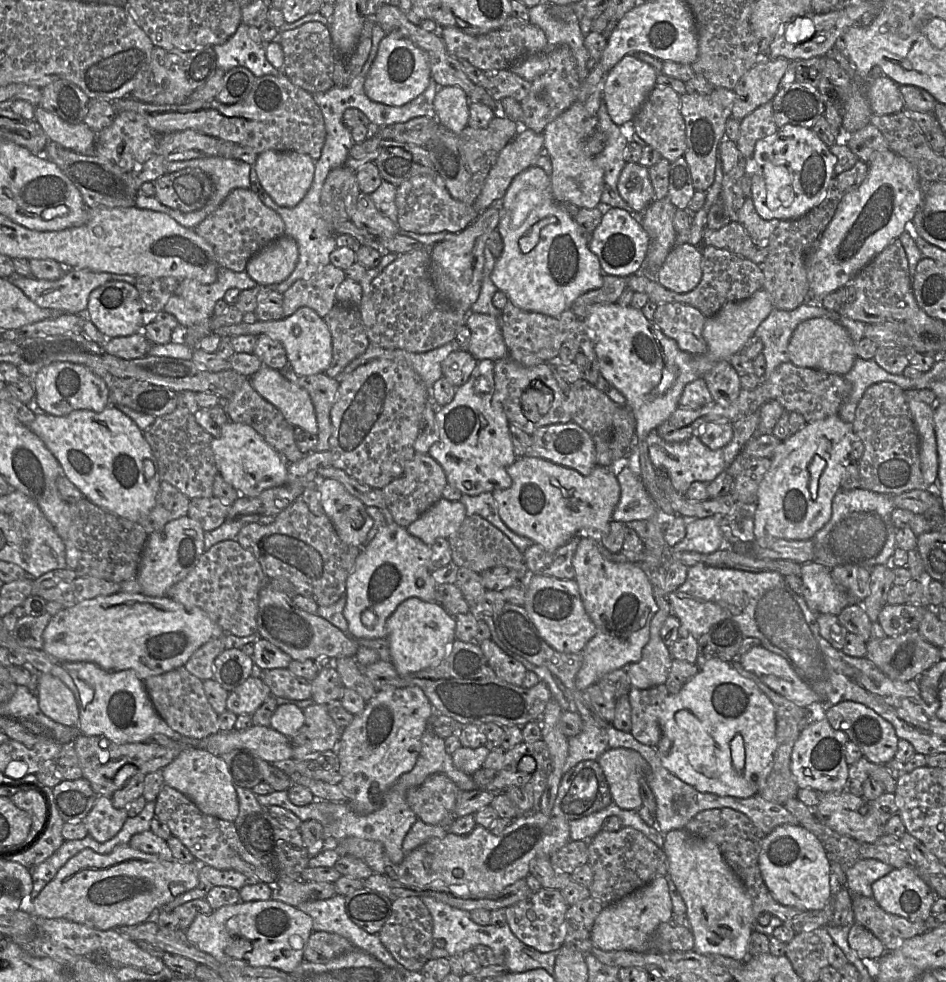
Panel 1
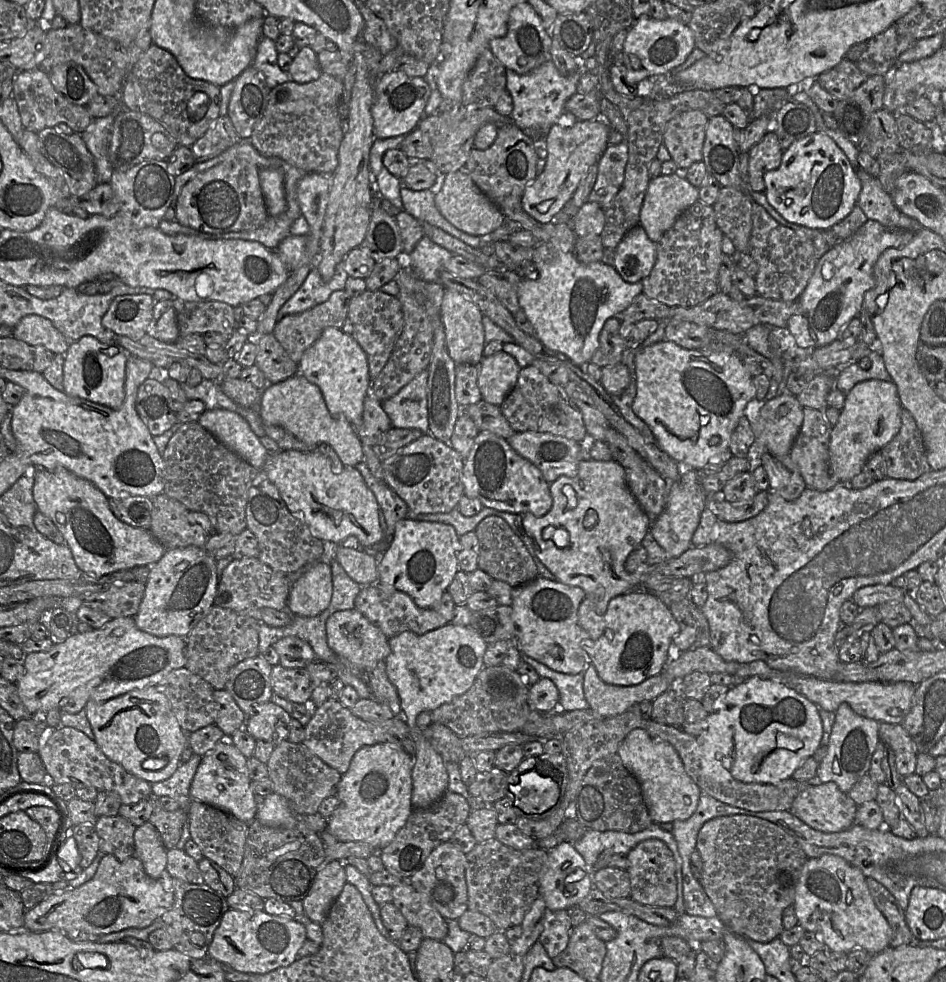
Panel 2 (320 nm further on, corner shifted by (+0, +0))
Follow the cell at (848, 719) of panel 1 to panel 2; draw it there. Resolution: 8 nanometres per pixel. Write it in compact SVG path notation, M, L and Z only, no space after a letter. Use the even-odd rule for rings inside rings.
M879 723L878 733L880 741L893 749L899 775L905 777L914 774L918 752L902 724Z

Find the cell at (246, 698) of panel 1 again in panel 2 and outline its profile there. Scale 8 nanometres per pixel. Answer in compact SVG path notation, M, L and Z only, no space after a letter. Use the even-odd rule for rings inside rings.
M272 701L256 707L253 715L246 717L245 730L256 740L278 745L287 741L290 714Z

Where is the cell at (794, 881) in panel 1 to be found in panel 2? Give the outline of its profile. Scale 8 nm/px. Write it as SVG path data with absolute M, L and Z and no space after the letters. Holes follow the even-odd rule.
M825 854L806 861L796 886L793 907L798 924L815 934L829 950L847 954L854 949L865 949L875 955L890 946L891 927L875 905L866 877L839 856Z

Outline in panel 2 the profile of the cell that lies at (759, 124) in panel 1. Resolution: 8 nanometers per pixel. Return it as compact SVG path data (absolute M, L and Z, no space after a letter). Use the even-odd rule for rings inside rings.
M770 129L763 139L750 149L748 187L752 191L765 192L764 174L780 166L783 153L773 129Z

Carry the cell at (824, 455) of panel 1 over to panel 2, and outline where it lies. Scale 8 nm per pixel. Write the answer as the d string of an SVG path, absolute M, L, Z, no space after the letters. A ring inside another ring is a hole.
M870 379L855 385L847 394L829 444L829 469L840 483L849 483L864 470L868 458L888 444L901 428L902 405L894 382Z

